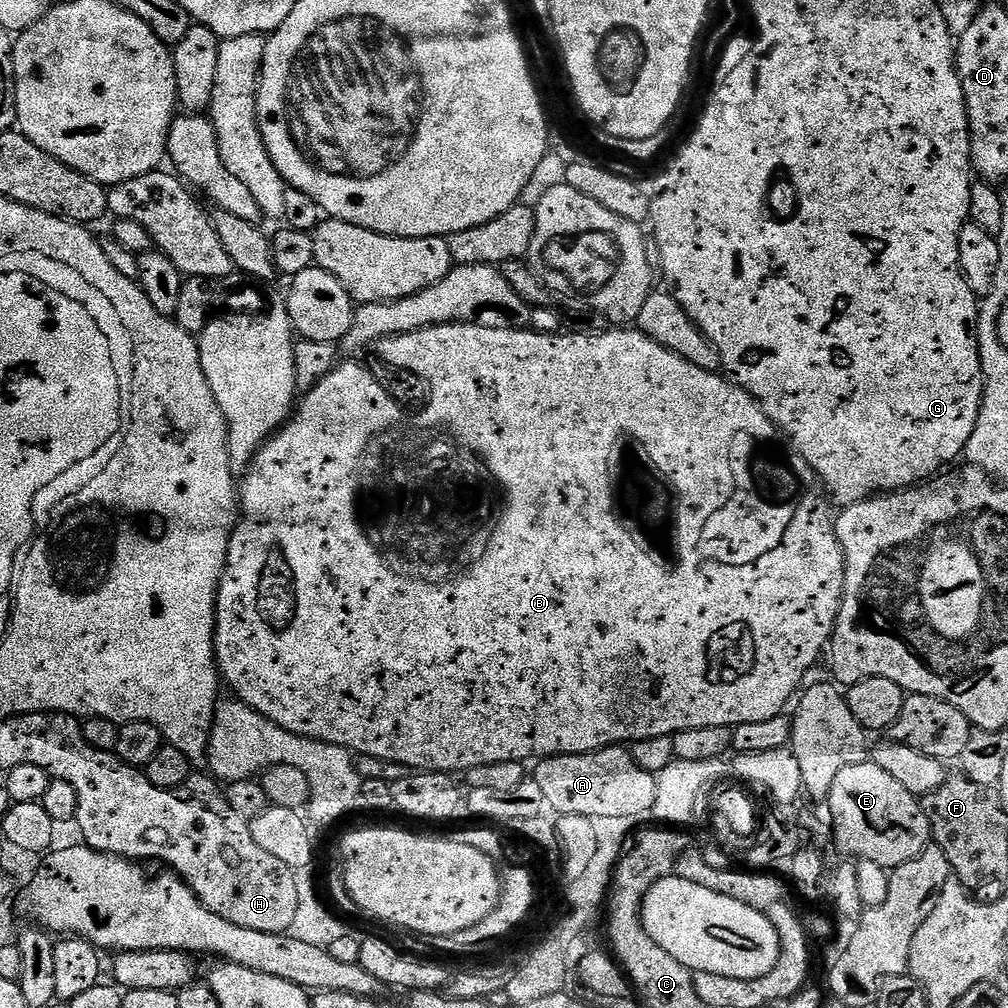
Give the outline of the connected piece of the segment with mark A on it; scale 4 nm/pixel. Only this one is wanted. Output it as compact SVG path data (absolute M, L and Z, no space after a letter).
M624 746L603 748L597 752L586 754L570 754L569 756L546 756L539 761L534 778L542 790L542 798L549 809L561 816L588 816L594 818L630 818L635 821L639 816L647 817L654 806L656 793L656 776L642 770L638 762L634 762L631 751Z

